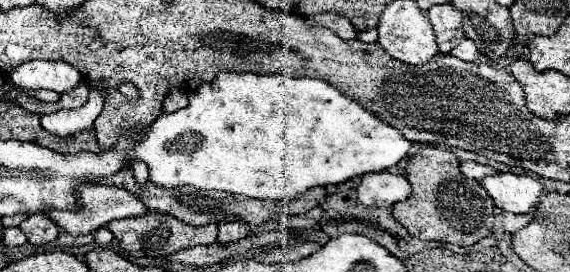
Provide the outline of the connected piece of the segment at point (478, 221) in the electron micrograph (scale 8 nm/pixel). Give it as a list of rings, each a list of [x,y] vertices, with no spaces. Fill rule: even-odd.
[[[426,146],[416,152],[406,166],[406,178],[412,184],[412,196],[404,202],[396,202],[392,214],[414,238],[470,246],[494,232],[492,198],[480,182],[460,172],[460,160],[450,150]]]

